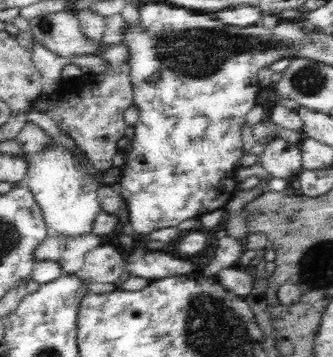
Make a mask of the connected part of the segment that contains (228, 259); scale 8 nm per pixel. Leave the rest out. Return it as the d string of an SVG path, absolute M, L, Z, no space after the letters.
M226 235L223 240L218 240L214 255L211 260L202 267L201 272L207 276L215 277L219 271L229 267L239 266L239 258L246 250L244 239L235 239Z

